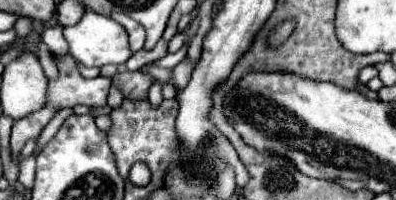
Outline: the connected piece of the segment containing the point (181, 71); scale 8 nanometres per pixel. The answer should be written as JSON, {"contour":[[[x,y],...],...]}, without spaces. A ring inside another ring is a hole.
{"contour":[[[185,58],[181,64],[175,66],[175,70],[173,70],[171,78],[169,78],[169,84],[173,84],[175,88],[185,88],[185,84],[189,82],[189,76],[193,72],[193,66],[195,66],[195,62],[189,62]]]}

